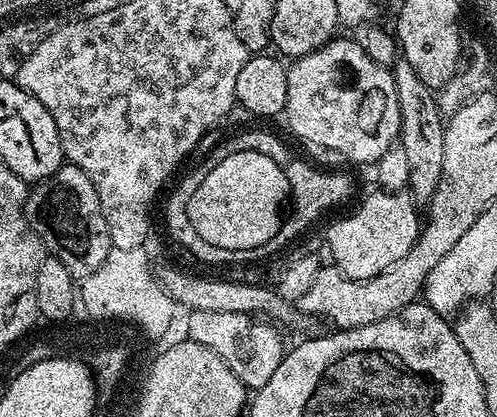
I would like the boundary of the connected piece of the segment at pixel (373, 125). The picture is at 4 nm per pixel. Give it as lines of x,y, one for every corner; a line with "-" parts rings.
357,39
329,40
323,48
317,48
312,54
297,57
286,69
288,82
288,102
284,120
302,140
315,144
318,148
327,148
330,152
339,152
346,160
354,164
377,165
378,160
402,135
400,122
400,102
396,96
396,82
391,69
380,66
368,58

